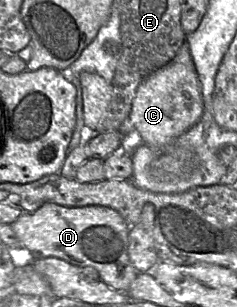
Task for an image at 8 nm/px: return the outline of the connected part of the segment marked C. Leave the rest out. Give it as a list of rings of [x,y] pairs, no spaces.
[[[187,41],[165,66],[152,72],[139,85],[129,119],[140,133],[143,144],[161,151],[195,125],[203,114],[201,86]]]

